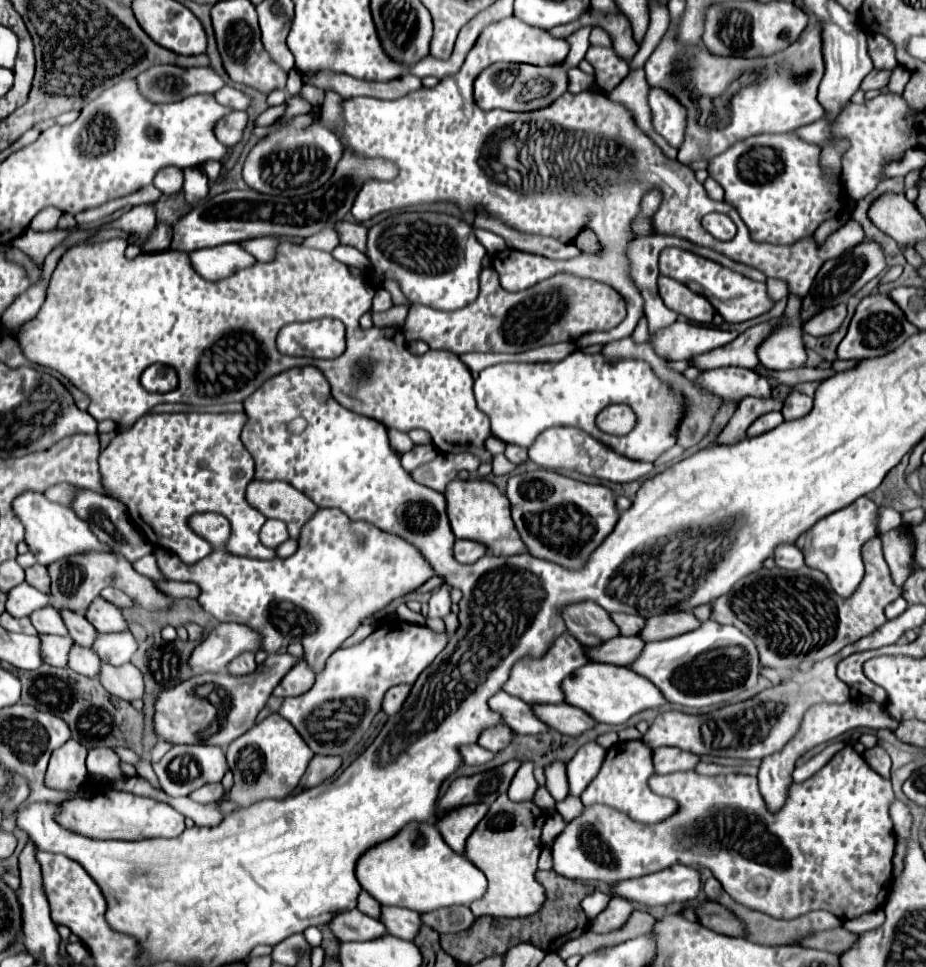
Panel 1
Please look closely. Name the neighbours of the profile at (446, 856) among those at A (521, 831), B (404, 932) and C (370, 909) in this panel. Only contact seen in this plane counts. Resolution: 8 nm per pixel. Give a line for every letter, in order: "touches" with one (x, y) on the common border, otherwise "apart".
A: touches (481, 872)
B: touches (401, 907)
C: touches (372, 896)

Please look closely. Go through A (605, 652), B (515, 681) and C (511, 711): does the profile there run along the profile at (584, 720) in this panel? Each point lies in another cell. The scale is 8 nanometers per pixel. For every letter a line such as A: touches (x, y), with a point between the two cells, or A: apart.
A: apart
B: touches (549, 703)
C: touches (539, 717)

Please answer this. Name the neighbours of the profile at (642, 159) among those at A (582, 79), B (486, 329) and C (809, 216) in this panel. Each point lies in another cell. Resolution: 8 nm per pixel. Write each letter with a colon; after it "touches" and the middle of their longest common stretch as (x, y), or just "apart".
A: touches (578, 92)
B: touches (617, 292)
C: touches (752, 238)

